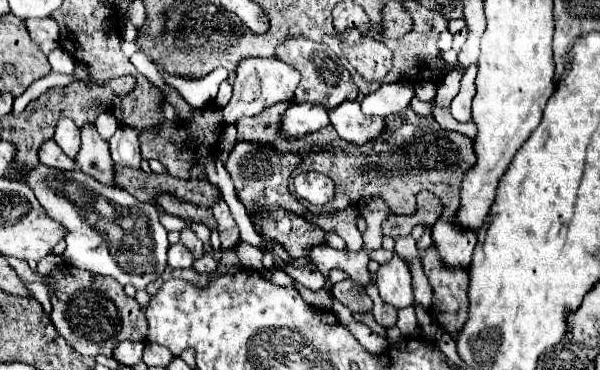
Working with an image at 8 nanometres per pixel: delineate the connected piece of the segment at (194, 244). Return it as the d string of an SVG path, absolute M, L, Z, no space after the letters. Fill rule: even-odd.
M184 228L184 230L180 232L180 242L192 252L194 260L198 260L198 258L204 256L204 246L202 246L202 242L196 238L196 234L194 234L190 228Z

